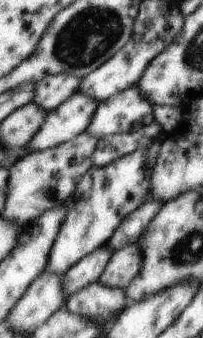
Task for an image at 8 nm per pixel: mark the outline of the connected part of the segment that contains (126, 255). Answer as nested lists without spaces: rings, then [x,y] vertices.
[[[130,243],[128,247],[113,252],[99,282],[126,291],[143,267],[144,253],[140,249],[140,243]]]

